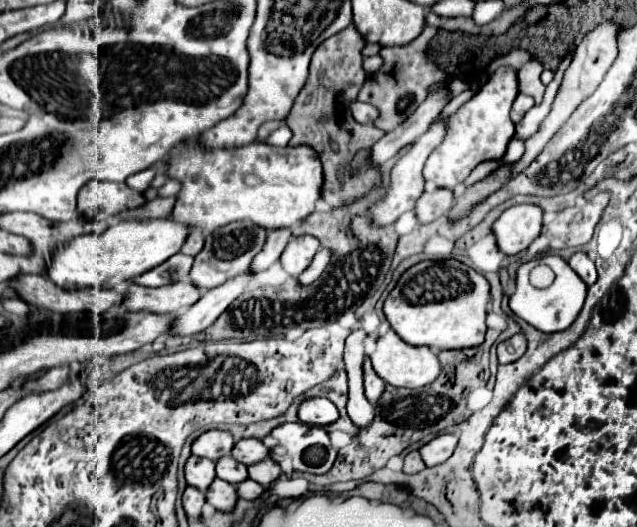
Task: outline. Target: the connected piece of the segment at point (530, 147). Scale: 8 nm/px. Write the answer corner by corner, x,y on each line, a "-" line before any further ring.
605,22
605,24
599,24
593,32
589,32
583,42
577,46
575,50
575,56
569,64
569,68
565,70
563,74
563,80
559,84
559,90
557,90
557,96
551,104
551,112
547,114
547,118
541,122
539,130
529,136
525,140
525,152
523,156
517,160
517,162
511,162
511,164
505,164
511,168
511,178
515,178
517,174
521,174
521,170
525,170
525,166
529,166
533,162
533,158
543,150
543,146
549,142
549,138
563,126
563,122
571,116
571,112
589,96
595,92
595,88
601,84
601,80
605,78
607,70
611,68
613,60
617,58
617,26
613,22

